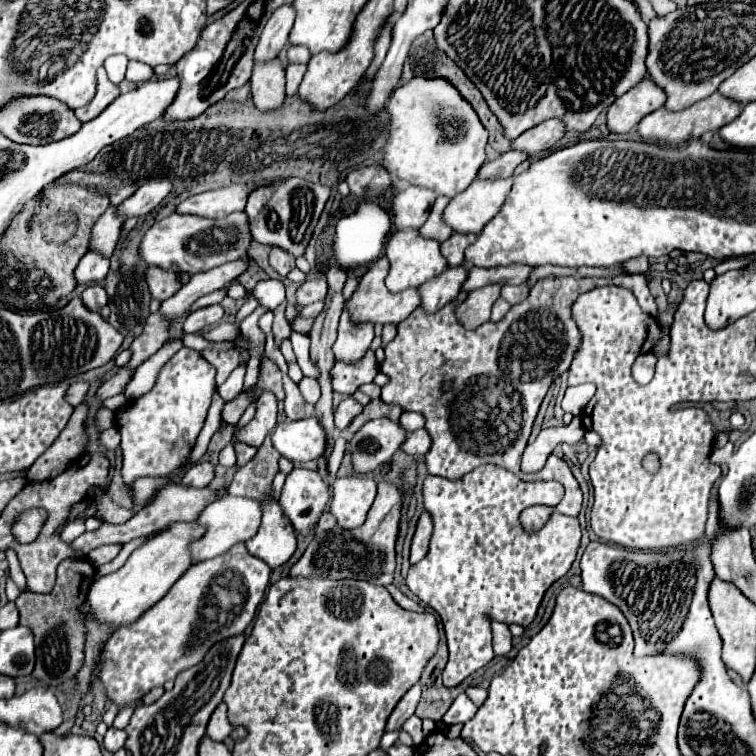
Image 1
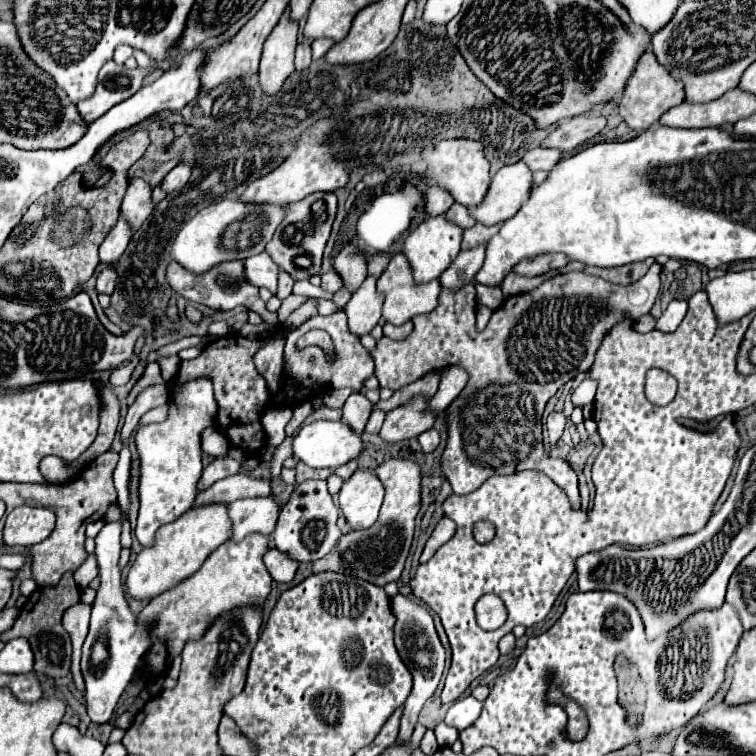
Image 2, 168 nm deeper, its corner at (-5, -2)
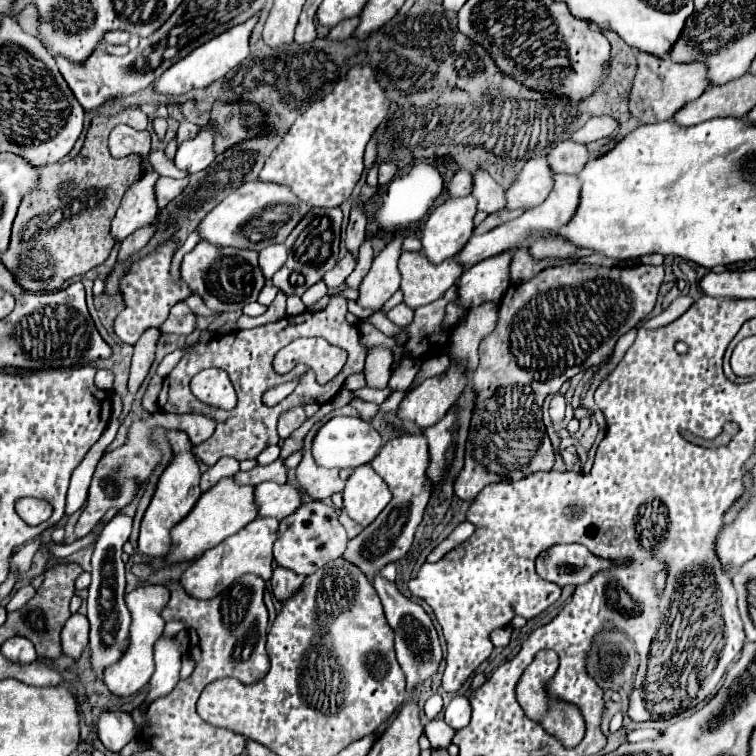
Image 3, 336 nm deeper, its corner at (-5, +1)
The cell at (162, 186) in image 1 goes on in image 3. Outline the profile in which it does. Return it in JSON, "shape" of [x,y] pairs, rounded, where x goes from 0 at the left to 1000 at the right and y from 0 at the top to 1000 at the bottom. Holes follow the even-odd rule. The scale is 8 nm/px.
{"shape":[[[280,164],[265,167],[265,172],[259,175],[257,183],[251,183],[235,193],[235,201],[230,209],[233,220],[249,230],[272,225],[286,209],[283,180],[286,180],[286,172]]]}

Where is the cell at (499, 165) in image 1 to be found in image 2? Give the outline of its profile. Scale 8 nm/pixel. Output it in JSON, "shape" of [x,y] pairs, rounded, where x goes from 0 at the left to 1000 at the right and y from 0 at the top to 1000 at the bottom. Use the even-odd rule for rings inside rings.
{"shape":[[[698,197],[688,213],[693,213],[704,226],[712,226],[712,224],[720,224],[720,226],[728,226],[728,221],[733,221],[733,216],[738,216],[743,208],[738,200],[733,197]]]}

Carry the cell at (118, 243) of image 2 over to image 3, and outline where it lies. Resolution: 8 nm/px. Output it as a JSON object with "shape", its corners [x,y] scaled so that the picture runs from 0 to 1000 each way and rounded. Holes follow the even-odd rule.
{"shape":[[[193,228],[167,251],[148,294],[148,307],[153,317],[164,317],[177,304],[188,302],[188,296],[198,296],[198,291],[204,291],[204,286],[209,283],[209,270],[204,262],[204,246],[209,235],[212,230]]]}

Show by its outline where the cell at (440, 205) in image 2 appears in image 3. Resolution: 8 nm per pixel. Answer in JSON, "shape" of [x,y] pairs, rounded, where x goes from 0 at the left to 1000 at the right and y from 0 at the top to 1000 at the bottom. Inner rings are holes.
{"shape":[[[606,225],[593,243],[595,259],[619,259],[624,254],[624,230],[619,225]]]}

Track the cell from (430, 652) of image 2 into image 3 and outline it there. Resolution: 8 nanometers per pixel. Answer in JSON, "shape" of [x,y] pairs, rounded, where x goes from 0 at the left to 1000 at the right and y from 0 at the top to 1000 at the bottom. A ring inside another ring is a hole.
{"shape":[[[497,759],[492,772],[495,772],[495,778],[497,778],[497,783],[500,783],[503,794],[505,794],[513,828],[524,839],[524,870],[526,870],[526,878],[529,878],[534,894],[537,894],[540,915],[542,915],[545,910],[558,905],[563,897],[577,892],[577,886],[579,886],[579,878],[585,873],[585,860],[582,860],[577,831],[574,831],[571,820],[569,820],[569,815],[558,807],[558,802],[553,802],[545,794],[540,794],[537,788],[532,788],[521,770],[516,770],[516,767],[505,765],[503,759]]]}

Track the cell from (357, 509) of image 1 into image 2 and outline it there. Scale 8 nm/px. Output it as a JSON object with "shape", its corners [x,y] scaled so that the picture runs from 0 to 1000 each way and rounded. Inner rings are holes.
{"shape":[[[471,623],[447,652],[450,673],[466,700],[487,700],[497,689],[505,657],[503,634],[487,623]]]}

